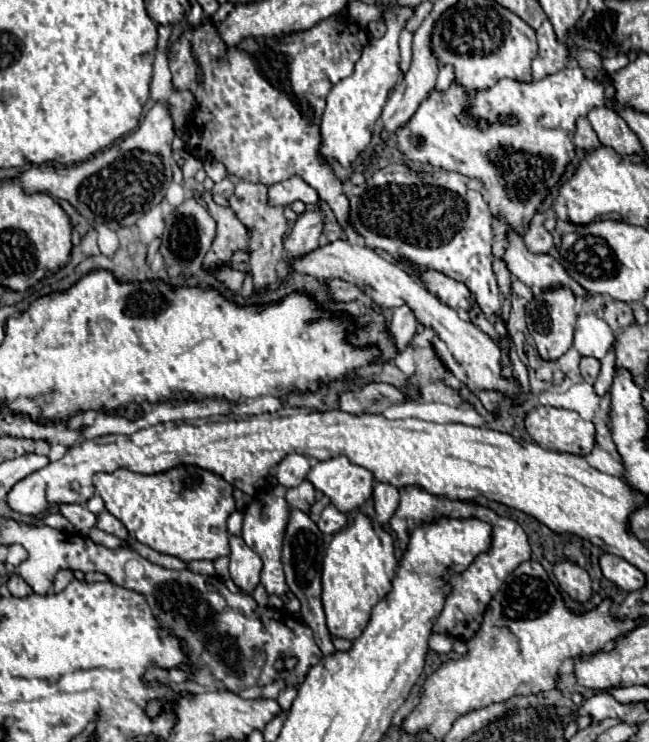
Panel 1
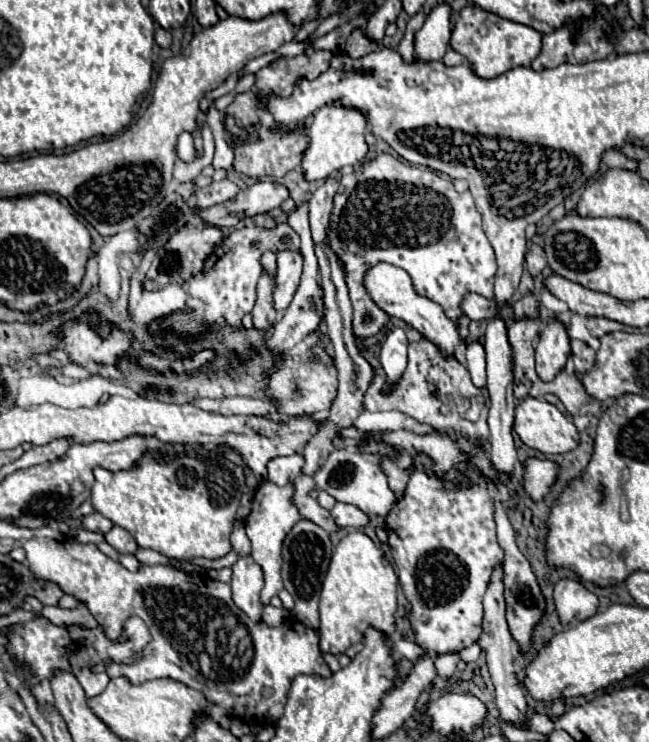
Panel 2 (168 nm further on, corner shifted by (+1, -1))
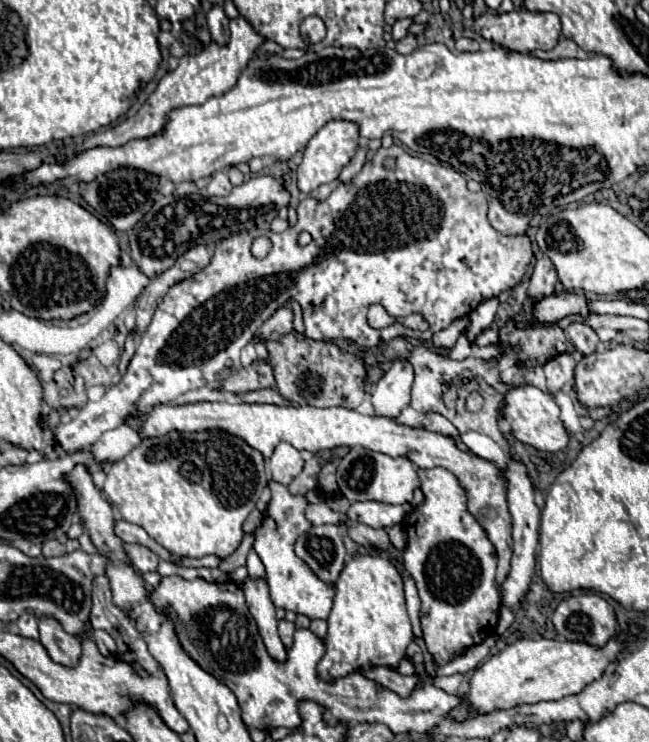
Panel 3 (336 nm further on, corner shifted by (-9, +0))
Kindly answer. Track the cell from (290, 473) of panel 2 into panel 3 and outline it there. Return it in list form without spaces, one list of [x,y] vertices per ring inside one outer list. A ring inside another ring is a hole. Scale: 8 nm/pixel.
[[[279,443],[269,459],[269,467],[271,467],[271,477],[277,483],[289,485],[303,469],[303,453],[297,451],[295,447],[291,447],[289,443]]]

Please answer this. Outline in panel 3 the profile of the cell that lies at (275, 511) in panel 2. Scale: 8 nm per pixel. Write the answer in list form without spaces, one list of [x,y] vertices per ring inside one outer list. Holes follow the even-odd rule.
[[[269,483],[271,487],[271,501],[265,511],[265,519],[261,527],[255,529],[255,545],[253,549],[261,557],[265,571],[267,571],[267,583],[271,589],[271,601],[275,607],[283,607],[287,611],[295,611],[301,615],[307,615],[309,619],[327,619],[333,605],[333,585],[325,585],[319,581],[303,561],[293,551],[293,545],[299,537],[299,531],[311,529],[311,521],[305,517],[307,499],[303,495],[293,495],[287,485]]]

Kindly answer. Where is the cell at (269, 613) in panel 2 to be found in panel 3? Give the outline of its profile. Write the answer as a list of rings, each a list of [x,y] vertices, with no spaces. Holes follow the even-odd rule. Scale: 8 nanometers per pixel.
[[[281,619],[281,621],[279,621],[279,637],[281,637],[281,641],[283,641],[285,647],[291,645],[293,633],[295,633],[295,625],[293,625],[291,621],[287,621],[287,619]]]

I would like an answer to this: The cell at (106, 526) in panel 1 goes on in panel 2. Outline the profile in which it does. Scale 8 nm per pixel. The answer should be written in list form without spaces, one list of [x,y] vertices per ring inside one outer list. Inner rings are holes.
[[[115,526],[111,532],[105,534],[105,540],[119,552],[119,554],[135,554],[139,550],[137,542],[133,540],[133,536],[125,530]]]

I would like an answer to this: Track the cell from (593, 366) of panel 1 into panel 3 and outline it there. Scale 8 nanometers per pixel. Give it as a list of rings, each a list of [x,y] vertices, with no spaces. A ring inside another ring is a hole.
[[[573,323],[573,325],[569,325],[569,327],[567,327],[567,337],[569,337],[569,341],[575,345],[575,351],[577,351],[579,355],[583,355],[583,357],[591,355],[591,353],[597,349],[597,343],[599,343],[597,333],[595,333],[591,327],[583,325],[583,323]]]

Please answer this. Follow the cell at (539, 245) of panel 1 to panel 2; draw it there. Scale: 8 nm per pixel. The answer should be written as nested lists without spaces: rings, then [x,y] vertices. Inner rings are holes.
[[[533,244],[533,246],[527,250],[527,254],[525,254],[525,262],[527,262],[527,270],[529,270],[529,274],[531,274],[533,278],[541,276],[543,270],[545,270],[545,266],[547,266],[543,248],[541,248],[539,244]]]

